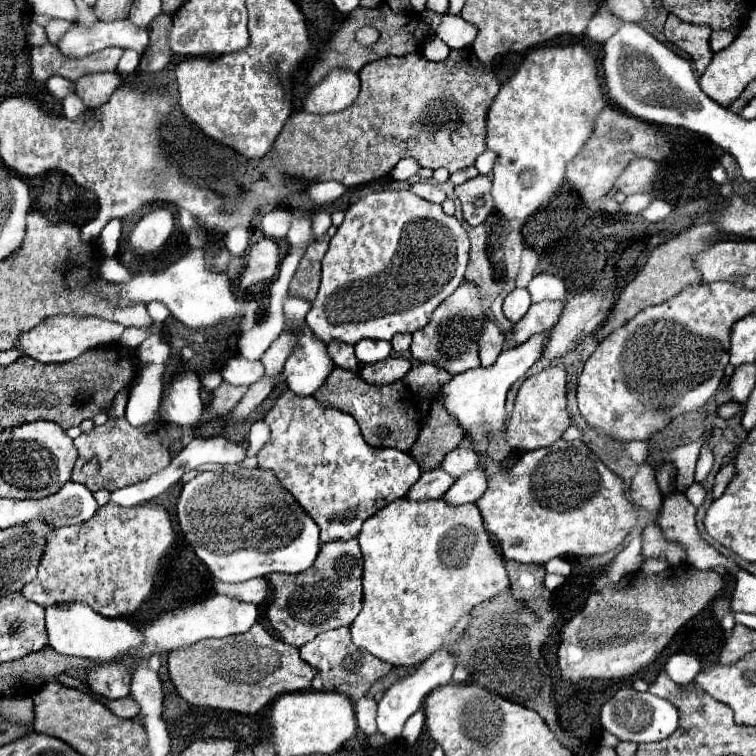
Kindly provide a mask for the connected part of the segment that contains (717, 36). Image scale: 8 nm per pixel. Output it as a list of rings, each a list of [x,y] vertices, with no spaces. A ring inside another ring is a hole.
[[[725,30],[725,32],[713,32],[711,34],[711,50],[719,52],[723,48],[727,48],[733,40],[735,40],[735,32],[733,30]]]

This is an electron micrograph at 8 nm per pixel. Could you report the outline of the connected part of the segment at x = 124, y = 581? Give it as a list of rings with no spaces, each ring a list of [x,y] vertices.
[[[159,504],[121,508],[101,506],[97,514],[75,526],[61,526],[49,536],[39,574],[21,594],[41,606],[83,602],[105,618],[133,614],[149,596],[161,558],[173,548],[175,530],[169,512]]]

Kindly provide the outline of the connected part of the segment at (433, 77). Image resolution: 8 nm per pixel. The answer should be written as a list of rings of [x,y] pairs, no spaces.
[[[463,48],[463,50],[451,50],[449,58],[445,62],[431,62],[427,60],[425,56],[421,54],[407,54],[407,56],[387,56],[387,58],[381,58],[381,60],[375,60],[375,62],[369,62],[367,66],[361,68],[359,72],[359,78],[361,78],[361,92],[359,92],[359,98],[343,112],[335,112],[335,114],[309,114],[309,112],[295,112],[283,132],[279,134],[277,142],[275,142],[275,150],[277,150],[277,156],[279,156],[279,164],[283,168],[283,172],[287,176],[297,176],[299,180],[307,180],[307,182],[325,182],[325,180],[337,180],[341,182],[343,186],[351,188],[351,186],[359,186],[359,184],[367,184],[371,180],[377,180],[377,178],[383,178],[387,176],[393,166],[401,160],[401,158],[415,158],[419,162],[419,166],[423,168],[431,168],[431,170],[437,170],[437,168],[447,168],[451,174],[453,172],[459,172],[459,170],[465,170],[469,166],[475,164],[477,156],[487,150],[485,146],[485,122],[487,122],[487,112],[489,112],[489,106],[491,102],[495,100],[497,92],[499,92],[499,80],[493,76],[493,74],[487,74],[479,60],[475,58],[473,50],[471,48]]]

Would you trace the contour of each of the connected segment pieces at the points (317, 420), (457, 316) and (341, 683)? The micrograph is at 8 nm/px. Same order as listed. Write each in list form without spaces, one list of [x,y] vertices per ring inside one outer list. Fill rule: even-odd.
[[[285,390],[263,420],[271,430],[271,438],[257,452],[259,468],[271,470],[301,504],[301,508],[317,522],[317,526],[321,528],[321,542],[355,538],[367,518],[377,514],[393,500],[407,496],[411,486],[421,476],[421,468],[411,454],[395,448],[369,446],[363,440],[359,424],[353,416],[325,406],[315,398],[297,398],[291,390]]]
[[[463,282],[429,318],[429,326],[413,332],[411,356],[419,362],[433,362],[439,368],[445,368],[451,374],[461,374],[465,370],[479,366],[477,338],[483,326],[485,304],[481,288],[473,282]]]
[[[341,626],[341,628],[319,634],[315,640],[301,646],[299,652],[301,652],[301,658],[317,670],[317,676],[313,678],[313,686],[311,686],[313,690],[343,692],[353,702],[357,702],[361,696],[365,696],[369,692],[369,688],[391,670],[389,664],[381,662],[379,658],[373,658],[373,654],[369,654],[367,650],[353,646],[349,626]]]

